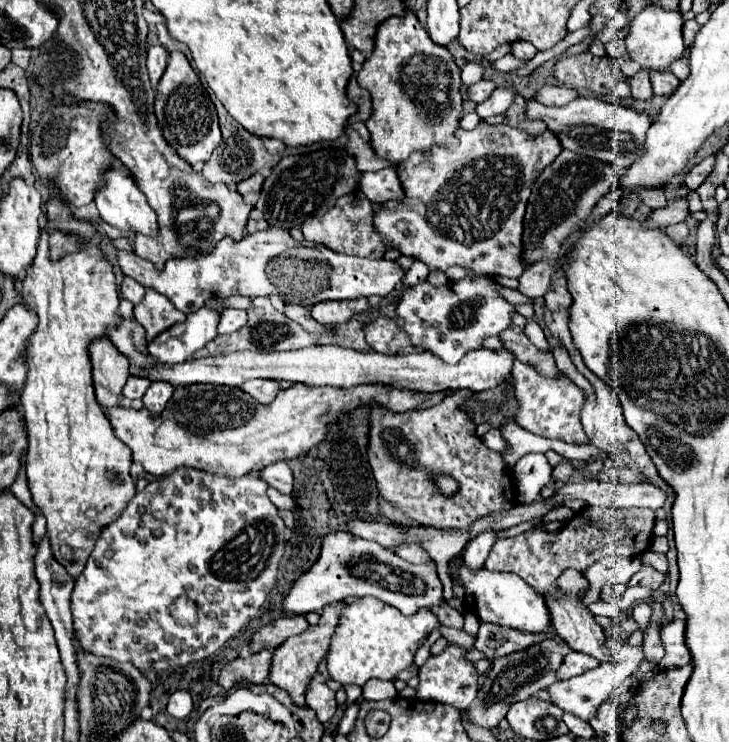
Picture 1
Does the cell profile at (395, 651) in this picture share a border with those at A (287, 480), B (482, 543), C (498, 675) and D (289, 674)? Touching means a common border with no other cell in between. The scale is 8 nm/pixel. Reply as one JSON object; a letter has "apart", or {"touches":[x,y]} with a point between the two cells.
{"A":"apart","B":"apart","C":"apart","D":{"touches":[335,629]}}

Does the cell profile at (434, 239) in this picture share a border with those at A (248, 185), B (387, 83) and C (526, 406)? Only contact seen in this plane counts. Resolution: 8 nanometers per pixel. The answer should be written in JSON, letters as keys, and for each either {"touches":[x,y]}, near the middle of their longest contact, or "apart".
{"A":"apart","B":{"touches":[431,149]},"C":"apart"}

